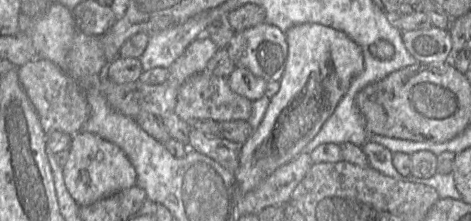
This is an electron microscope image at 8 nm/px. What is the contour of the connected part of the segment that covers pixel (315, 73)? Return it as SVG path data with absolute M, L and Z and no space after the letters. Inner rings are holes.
M316 23L297 24L286 32L288 55L279 91L270 99L264 117L256 130L242 144L235 179L241 194L256 188L276 169L289 163L302 153L317 135L326 120L347 92L352 80L364 69L361 47L340 30Z

